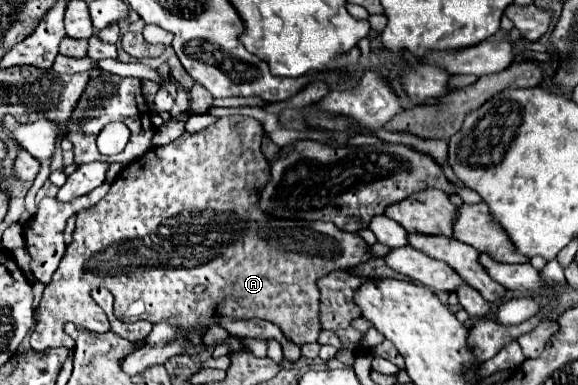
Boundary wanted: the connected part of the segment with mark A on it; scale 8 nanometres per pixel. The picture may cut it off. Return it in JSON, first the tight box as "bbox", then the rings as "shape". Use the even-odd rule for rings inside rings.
{"bbox":[31,115,371,351],"shape":[[[229,115],[197,133],[185,131],[169,145],[151,147],[143,159],[129,163],[97,205],[77,213],[75,237],[67,245],[37,309],[37,323],[31,333],[33,351],[57,347],[73,349],[75,344],[66,342],[66,322],[95,333],[110,330],[105,312],[91,298],[91,275],[99,275],[101,287],[113,293],[115,315],[119,319],[169,323],[189,335],[205,327],[201,335],[205,345],[217,345],[229,339],[229,333],[219,325],[223,317],[267,319],[279,325],[283,335],[299,347],[317,341],[323,331],[319,323],[317,279],[331,271],[367,261],[371,257],[369,245],[357,233],[345,233],[327,221],[273,219],[263,213],[259,207],[259,193],[261,187],[269,183],[269,161],[261,153],[261,137],[263,129],[257,119]],[[287,277],[303,277],[303,281],[299,281],[299,285],[285,285],[289,283]]]}

